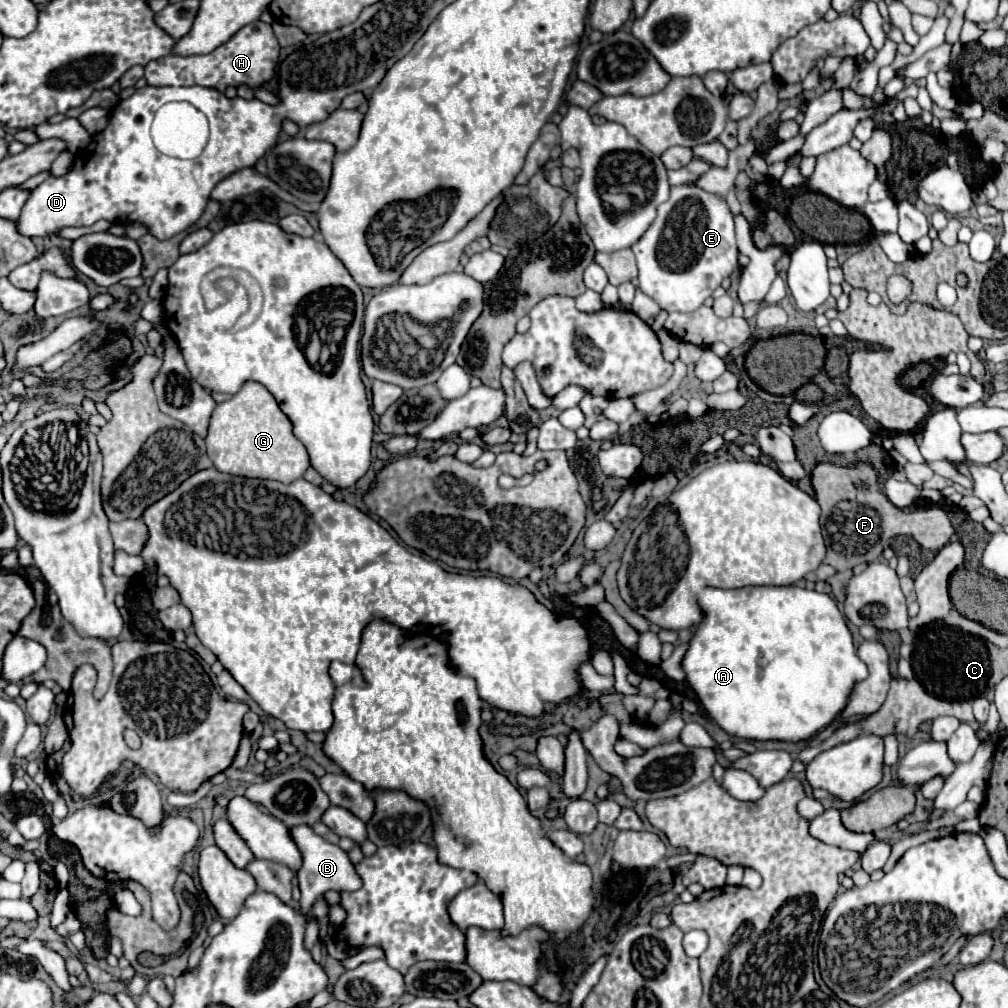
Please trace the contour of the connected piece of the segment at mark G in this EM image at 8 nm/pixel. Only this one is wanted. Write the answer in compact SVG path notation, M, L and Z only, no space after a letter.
M247 381L239 393L215 407L205 445L213 465L229 475L275 479L287 485L301 479L309 467L309 453L293 435L289 417L285 417L275 397L257 381Z

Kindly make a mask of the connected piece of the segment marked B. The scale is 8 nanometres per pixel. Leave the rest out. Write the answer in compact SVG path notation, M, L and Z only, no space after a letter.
M295 825L295 827L289 829L289 833L291 833L291 839L295 841L297 849L301 851L301 857L303 857L299 873L297 873L299 889L301 889L299 905L301 905L301 913L303 915L309 911L313 901L317 897L321 897L329 889L335 889L335 891L355 891L355 889L361 887L361 879L357 877L357 873L353 869L353 863L349 861L347 853L339 845L333 845L333 843L325 841L309 825Z

